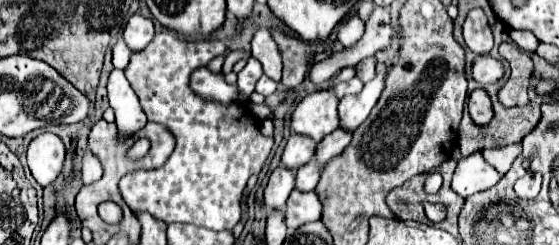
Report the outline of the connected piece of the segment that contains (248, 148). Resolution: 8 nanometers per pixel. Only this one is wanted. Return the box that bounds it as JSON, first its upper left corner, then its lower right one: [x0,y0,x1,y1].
[118,31,272,229]

